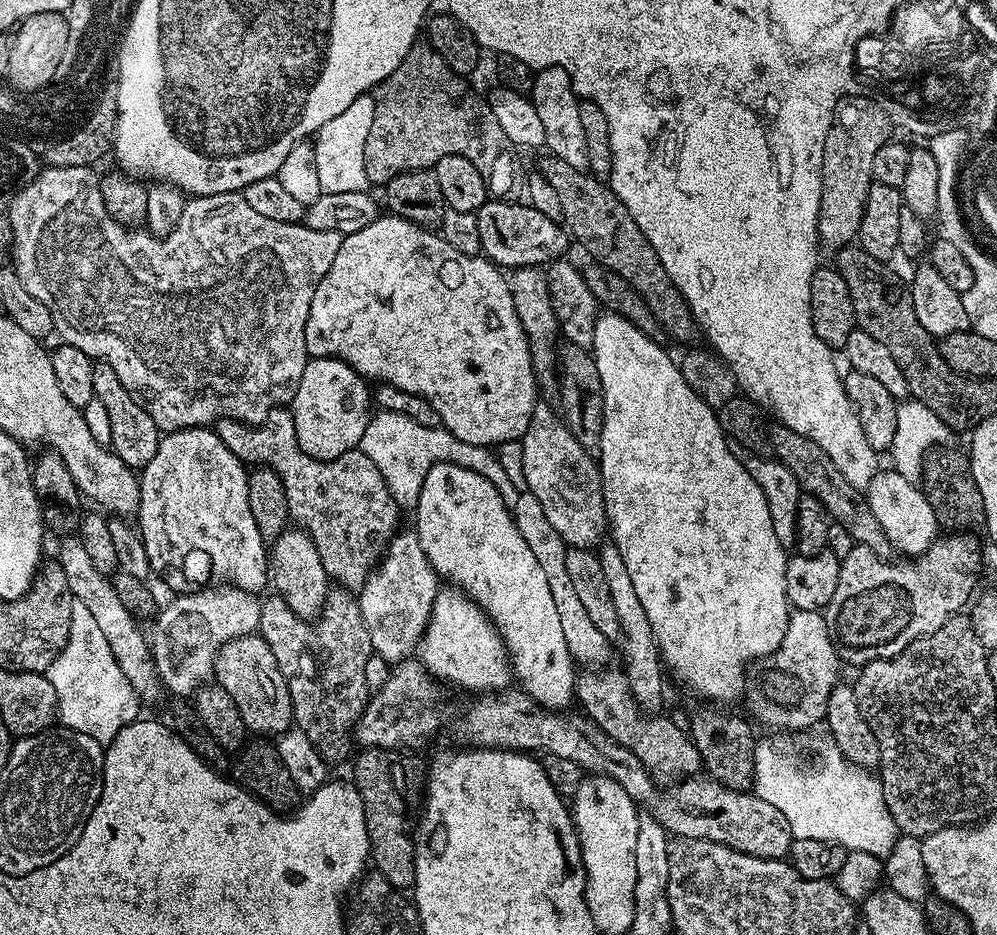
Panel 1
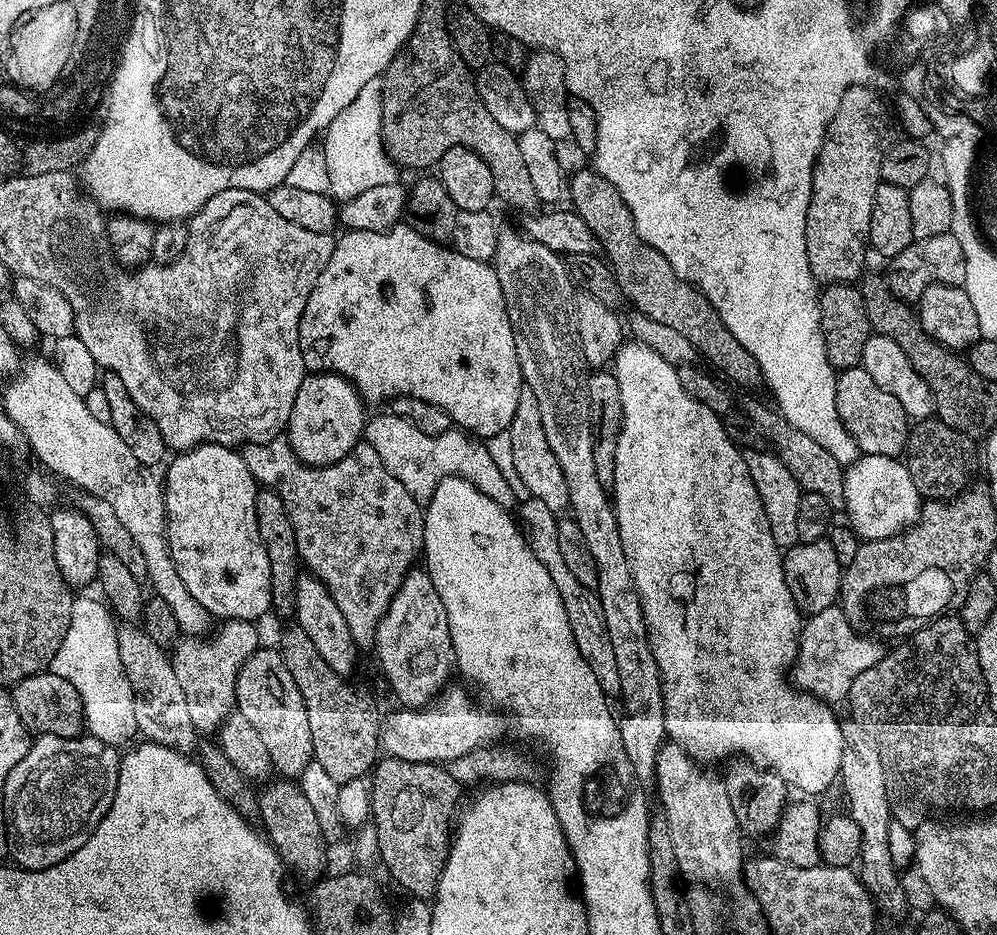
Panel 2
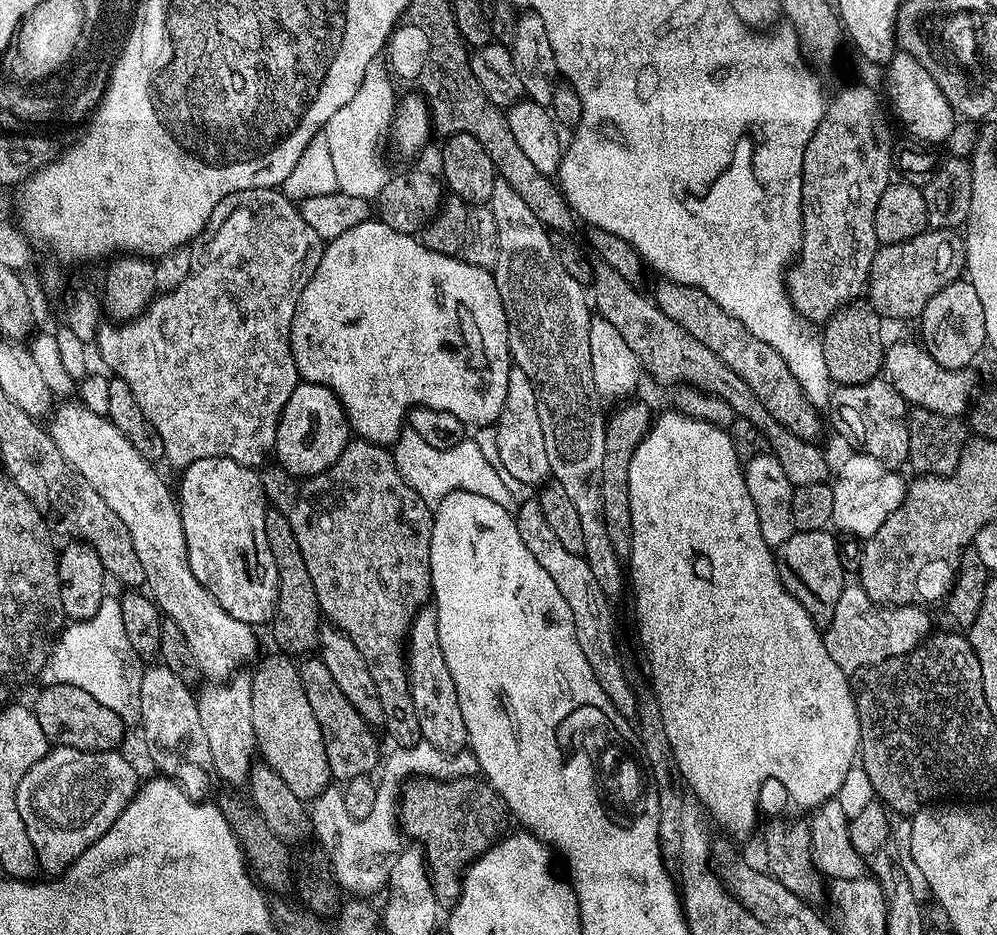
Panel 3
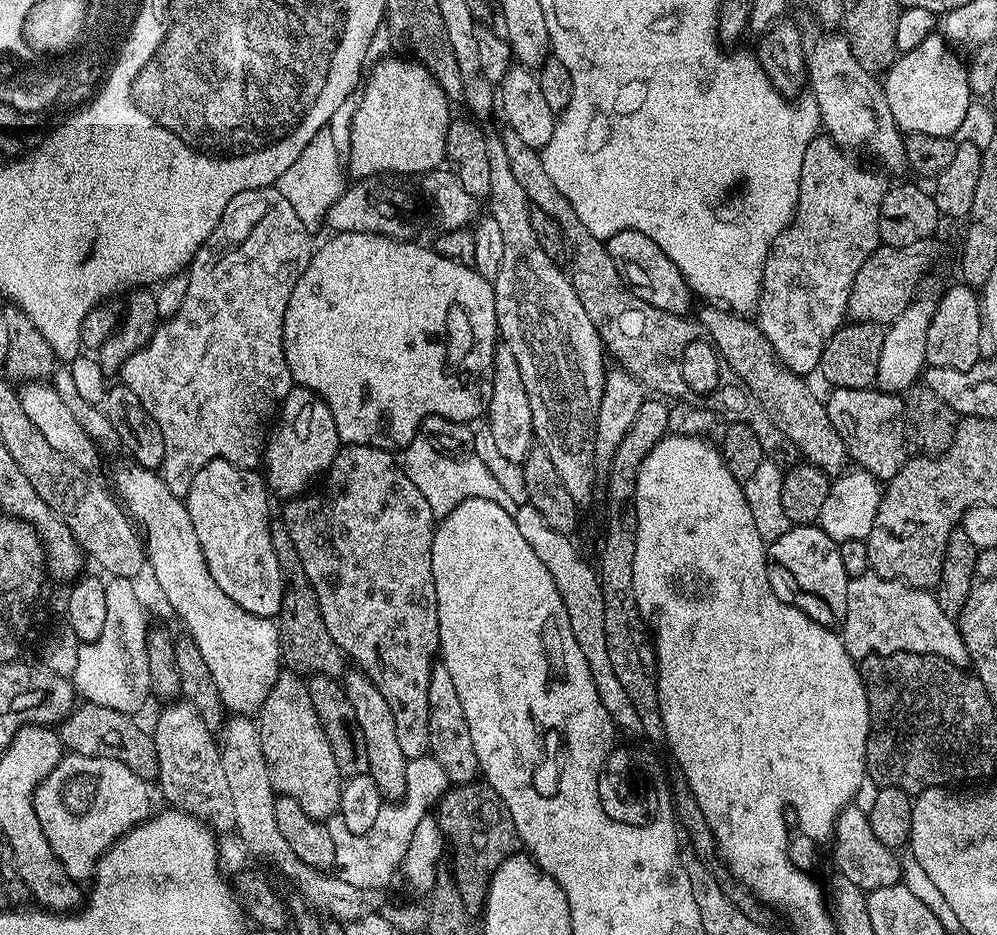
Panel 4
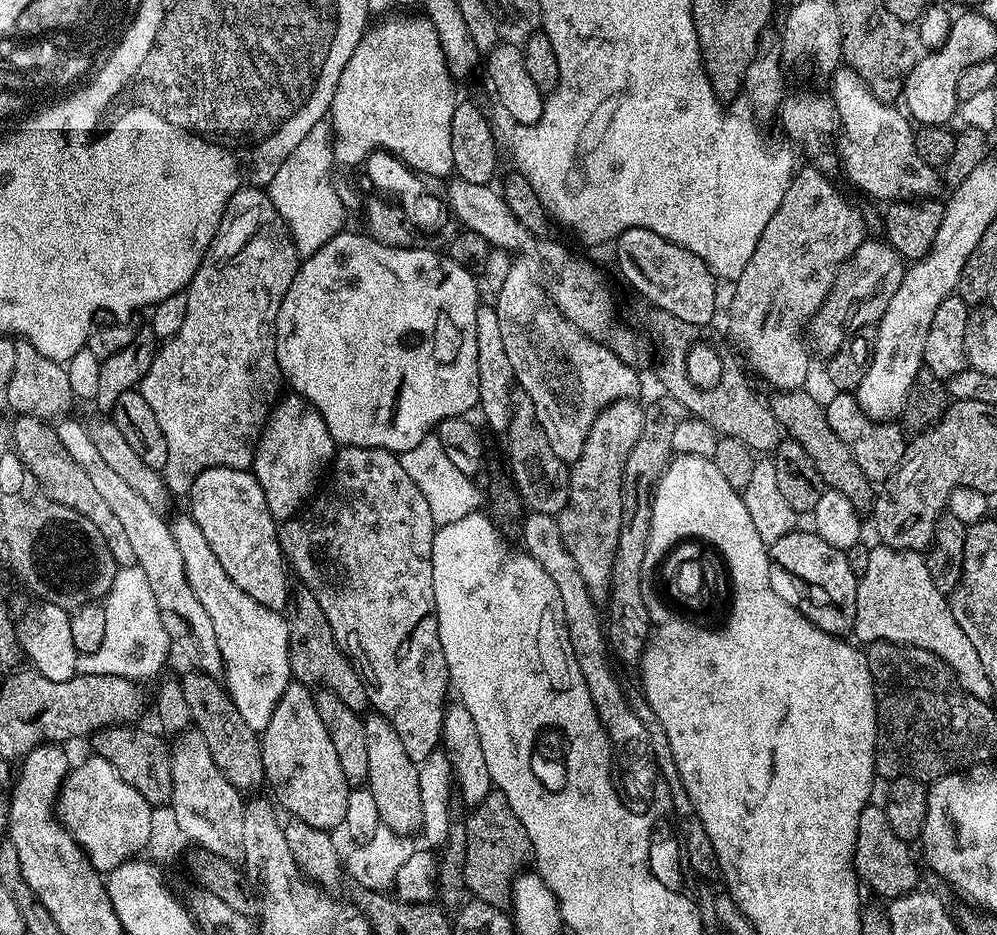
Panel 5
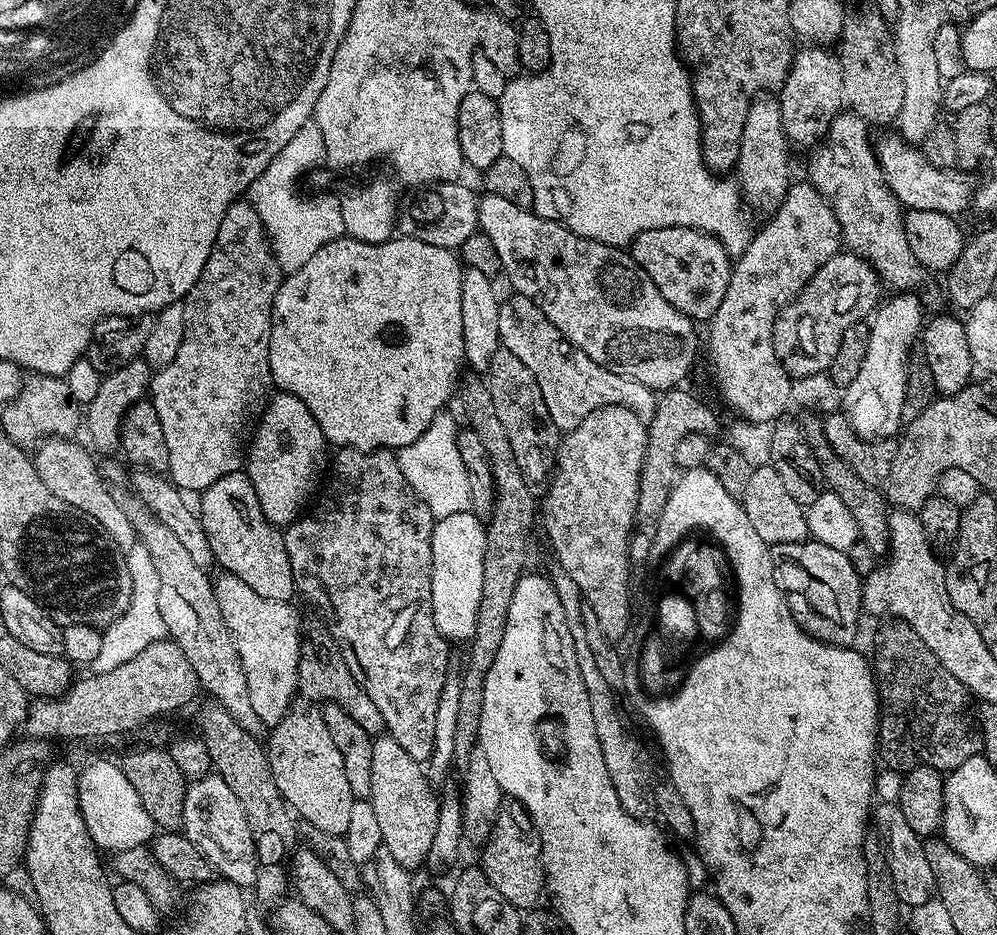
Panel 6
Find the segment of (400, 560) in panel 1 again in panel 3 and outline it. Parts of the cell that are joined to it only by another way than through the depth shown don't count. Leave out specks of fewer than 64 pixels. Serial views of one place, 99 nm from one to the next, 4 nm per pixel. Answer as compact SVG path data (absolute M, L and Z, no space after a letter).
M425 606L412 619L412 628L406 641L406 663L408 666L408 685L412 687L414 711L418 713L418 726L423 740L430 746L438 746L443 752L463 752L468 748L466 722L462 722L462 706L458 706L458 690L454 677L450 675L450 666L442 658L442 642L438 642L438 614L435 607Z

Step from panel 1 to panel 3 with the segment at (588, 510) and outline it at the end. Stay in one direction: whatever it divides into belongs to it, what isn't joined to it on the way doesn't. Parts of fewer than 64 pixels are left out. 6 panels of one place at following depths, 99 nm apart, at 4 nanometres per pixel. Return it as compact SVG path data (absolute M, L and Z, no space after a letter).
M512 366L508 369L506 402L502 414L496 419L496 456L503 475L509 481L540 486L549 479L550 458L546 458L546 438L542 438L542 422L538 422L538 398L534 386L522 370Z

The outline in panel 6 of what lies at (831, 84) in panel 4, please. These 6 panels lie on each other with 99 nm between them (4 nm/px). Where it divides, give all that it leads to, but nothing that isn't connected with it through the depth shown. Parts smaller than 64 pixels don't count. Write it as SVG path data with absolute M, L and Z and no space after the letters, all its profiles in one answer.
M899 134L877 139L874 147L884 180L905 209L934 210L938 214L959 217L960 212L970 208L978 183L971 171L934 166L919 147L908 144Z

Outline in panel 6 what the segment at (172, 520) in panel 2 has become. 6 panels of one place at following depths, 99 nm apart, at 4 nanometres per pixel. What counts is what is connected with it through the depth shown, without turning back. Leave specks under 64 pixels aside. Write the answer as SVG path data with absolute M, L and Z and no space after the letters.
M239 471L218 478L218 482L199 493L198 500L198 515L213 550L215 563L242 578L254 594L262 594L262 598L291 601L296 583L281 529L269 522L266 514L262 514L258 494L254 494L248 475Z

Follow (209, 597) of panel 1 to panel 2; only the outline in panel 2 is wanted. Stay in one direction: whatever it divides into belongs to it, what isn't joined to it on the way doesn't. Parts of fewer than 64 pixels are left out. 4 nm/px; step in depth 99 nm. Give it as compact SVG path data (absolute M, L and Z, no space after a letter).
M225 620L219 626L221 628L216 633L213 631L207 638L188 634L177 639L170 652L174 675L182 686L182 694L186 694L190 722L194 722L197 733L200 734L215 733L220 723L234 711L236 679L240 668L246 658L254 654L262 644L259 634L256 633L255 623L246 620Z

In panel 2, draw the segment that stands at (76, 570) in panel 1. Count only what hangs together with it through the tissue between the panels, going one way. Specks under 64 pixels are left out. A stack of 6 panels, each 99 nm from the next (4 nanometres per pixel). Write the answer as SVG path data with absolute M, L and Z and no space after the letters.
M132 622L117 627L116 637L120 661L134 694L134 722L137 733L145 741L153 744L174 748L177 752L185 754L191 753L197 747L198 733L194 722L190 722L186 694L182 694L182 686L174 675L169 653L159 648L144 633L143 627Z

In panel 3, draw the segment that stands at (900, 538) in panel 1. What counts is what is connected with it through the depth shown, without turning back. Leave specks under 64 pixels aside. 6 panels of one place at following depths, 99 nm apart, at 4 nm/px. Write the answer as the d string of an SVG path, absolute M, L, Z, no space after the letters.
M852 454L845 462L832 484L834 494L834 514L832 524L840 527L841 533L850 536L867 538L876 533L878 526L902 506L906 491L906 480L900 477L899 471L887 468L882 462L878 462L869 456Z

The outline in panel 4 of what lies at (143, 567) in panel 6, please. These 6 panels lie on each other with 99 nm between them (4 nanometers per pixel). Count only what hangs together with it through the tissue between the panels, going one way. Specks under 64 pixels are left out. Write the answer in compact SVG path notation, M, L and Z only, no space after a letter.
M112 578L105 583L106 590L106 626L102 626L102 634L94 642L81 643L78 648L77 668L71 674L71 681L83 699L89 704L110 706L110 710L122 710L129 714L139 713L144 699L149 699L152 683L150 682L150 662L148 661L148 647L146 638L150 621L140 596L131 579Z

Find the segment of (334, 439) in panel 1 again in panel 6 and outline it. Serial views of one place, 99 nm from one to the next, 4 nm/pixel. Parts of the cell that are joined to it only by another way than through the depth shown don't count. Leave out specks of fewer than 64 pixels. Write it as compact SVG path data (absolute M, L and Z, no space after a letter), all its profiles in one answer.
M289 392L273 395L264 407L246 453L246 475L254 486L254 494L258 494L262 514L266 514L269 522L287 526L300 519L317 495L316 483L320 475L321 480L325 475L329 456L330 445L318 422L314 422L314 414L306 410L303 402Z

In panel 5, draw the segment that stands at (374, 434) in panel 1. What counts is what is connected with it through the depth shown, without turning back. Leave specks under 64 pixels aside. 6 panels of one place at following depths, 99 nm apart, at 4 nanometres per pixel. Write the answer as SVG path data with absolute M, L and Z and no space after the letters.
M429 434L414 446L414 450L406 450L399 453L402 462L402 470L410 474L414 486L422 490L426 502L430 505L430 518L439 526L458 522L458 518L466 518L466 514L481 511L480 492L476 489L477 481L473 477L462 474L462 470L457 470L454 462L446 458L446 450L442 450L442 442L438 442L435 434Z

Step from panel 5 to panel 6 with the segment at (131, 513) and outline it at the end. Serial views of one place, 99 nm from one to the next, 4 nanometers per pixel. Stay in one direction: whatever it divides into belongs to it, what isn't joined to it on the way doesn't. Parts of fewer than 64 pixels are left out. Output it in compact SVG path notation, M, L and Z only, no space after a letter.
M137 515L135 517L136 534L142 541L142 546L150 550L150 554L154 558L154 566L158 570L158 608L162 614L162 620L166 622L168 636L182 650L182 654L186 654L190 666L194 666L194 674L198 674L201 689L205 693L208 691L212 695L209 697L215 703L226 706L226 710L230 710L230 714L234 714L234 718L247 732L259 733L262 725L250 706L244 667L240 661L234 638L222 618L222 610L218 610L216 589L209 573L199 568L197 563L190 558L189 551L178 542L177 538L166 526L155 518L144 516L139 517Z

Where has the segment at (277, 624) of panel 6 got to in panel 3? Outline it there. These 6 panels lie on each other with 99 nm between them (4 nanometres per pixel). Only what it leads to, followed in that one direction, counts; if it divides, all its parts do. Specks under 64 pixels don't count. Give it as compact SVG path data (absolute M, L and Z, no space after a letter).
M72 402L61 403L64 405L61 408L59 405L51 413L52 424L47 425L54 446L58 446L62 458L66 458L68 465L78 474L82 474L82 478L86 478L86 482L90 482L90 486L94 486L94 490L98 490L98 494L102 494L106 506L110 506L110 510L114 510L114 514L118 514L118 518L122 518L122 522L126 522L126 530L130 530L134 550L138 553L138 562L142 562L144 584L147 591L160 607L161 613L167 619L178 622L182 634L186 634L186 642L190 642L190 650L194 650L194 662L197 669L203 675L205 672L209 681L227 681L245 667L244 663L247 660L255 661L257 659L257 629L246 622L238 622L238 618L230 618L230 614L226 614L226 610L222 610L222 606L218 606L218 602L210 594L210 590L206 590L206 586L202 586L202 582L198 582L198 578L194 578L188 565L186 538L182 534L180 505L173 489L171 492L164 485L163 478L152 469L155 468L153 461L142 458L142 454L138 454L138 450L134 450L134 446L130 446L130 442L126 442L122 430L118 430L118 426L114 426L107 415L94 414L81 402L68 403Z

